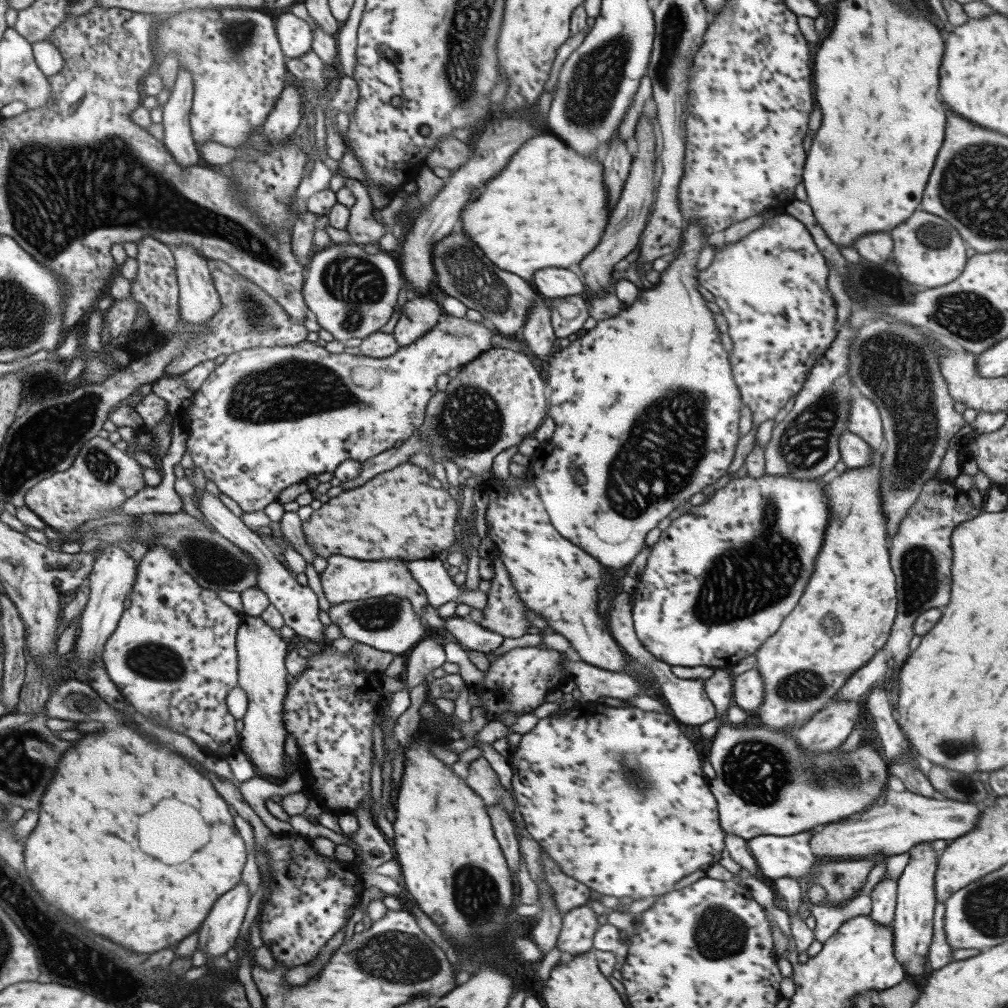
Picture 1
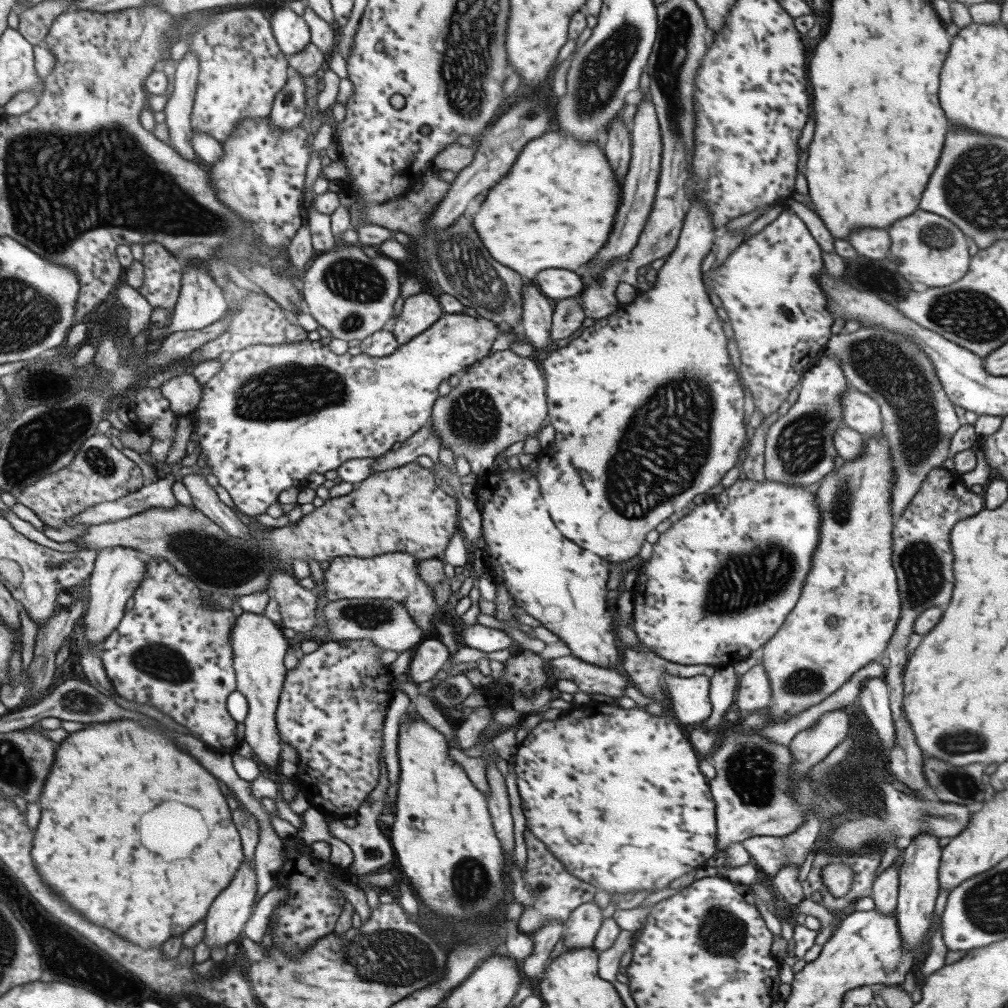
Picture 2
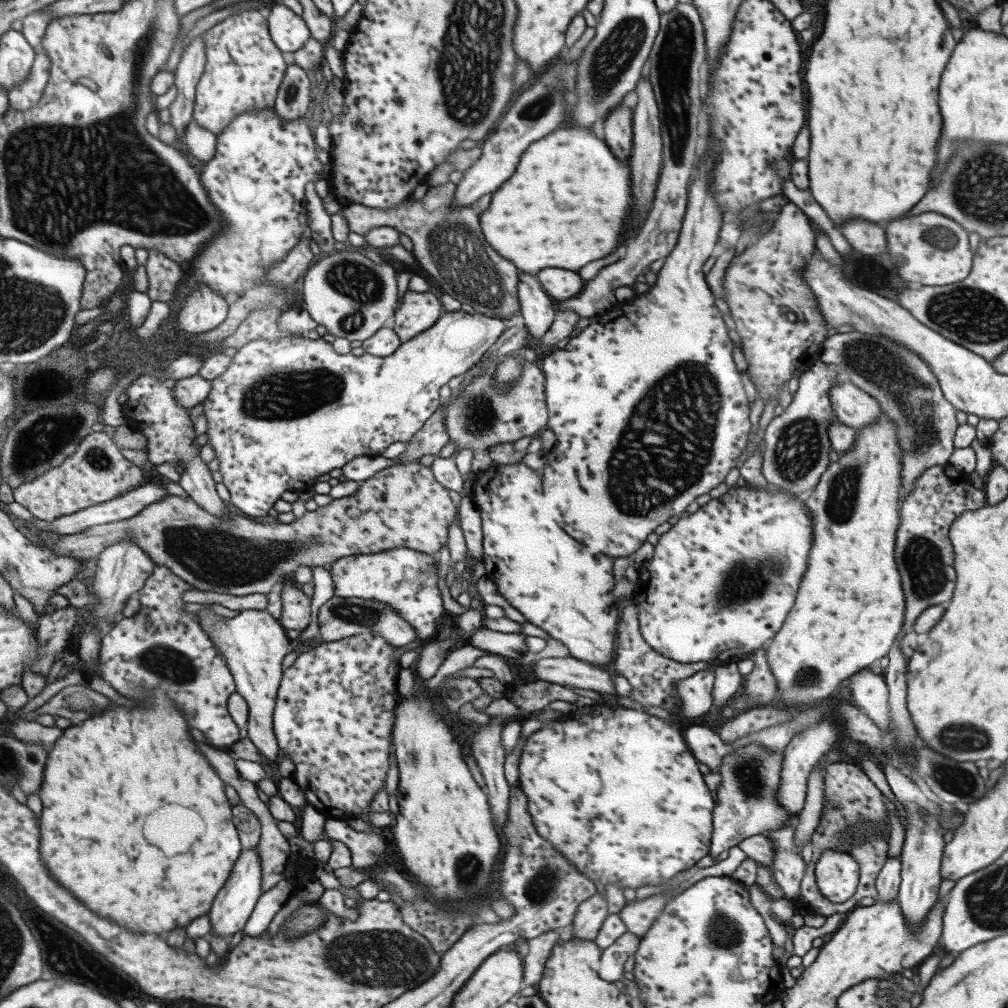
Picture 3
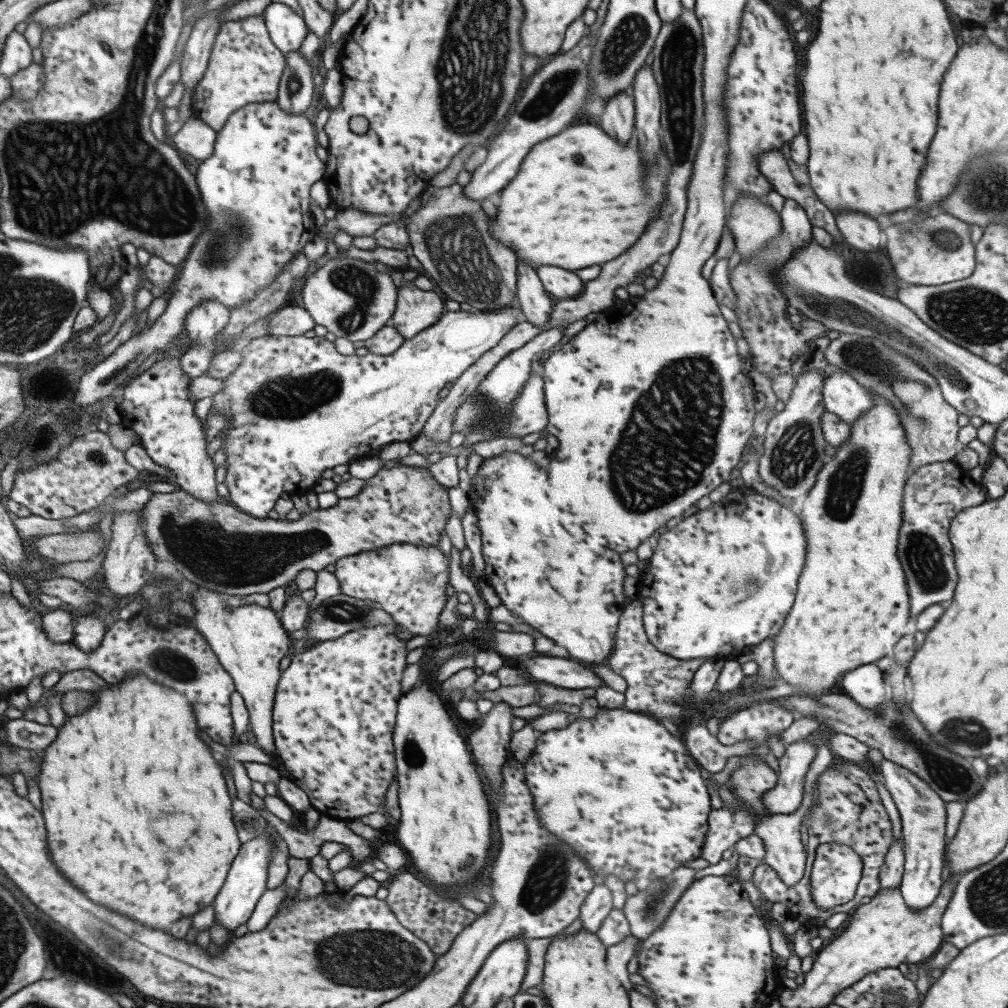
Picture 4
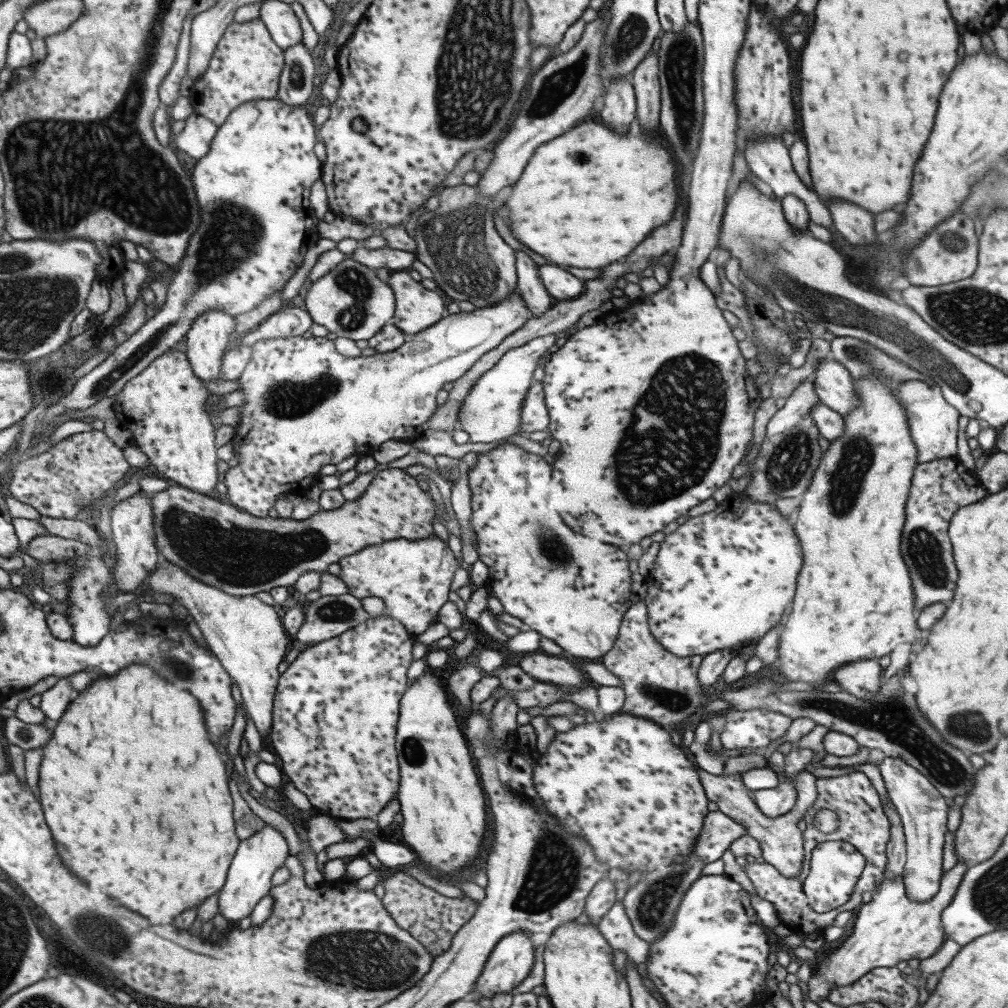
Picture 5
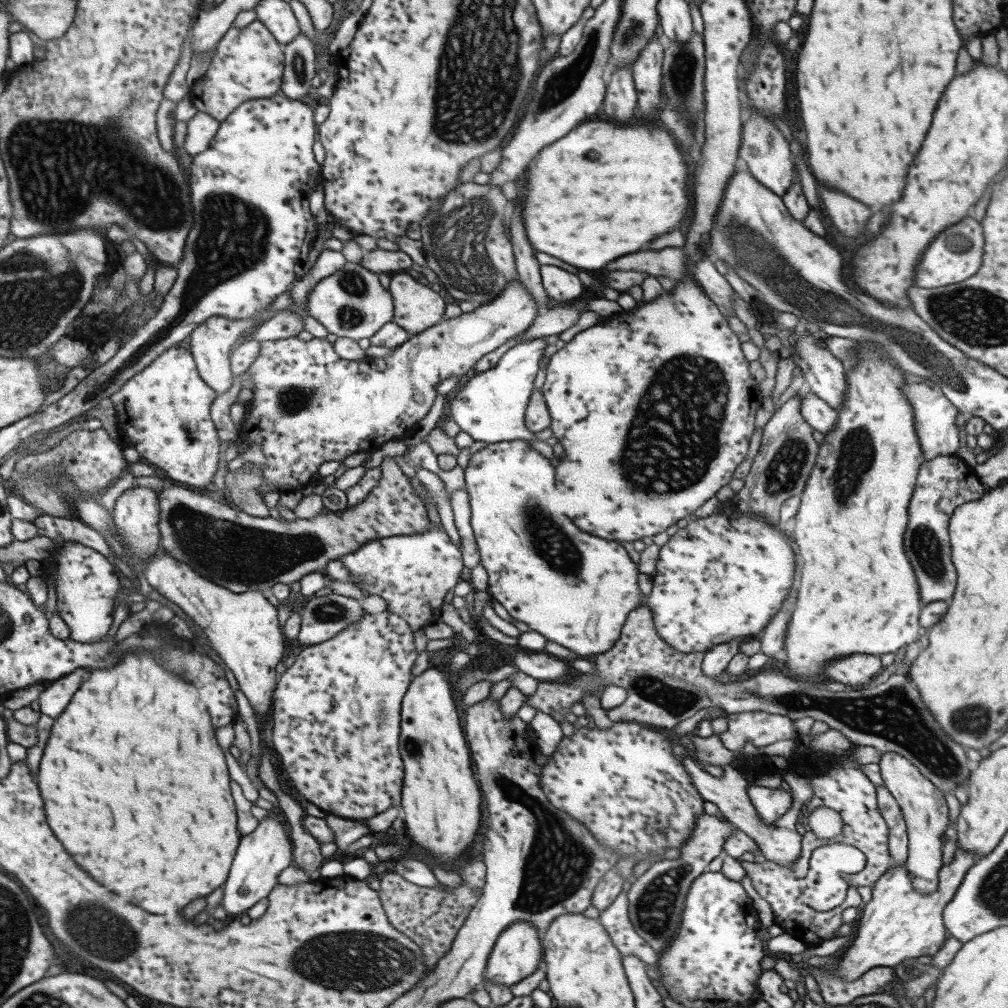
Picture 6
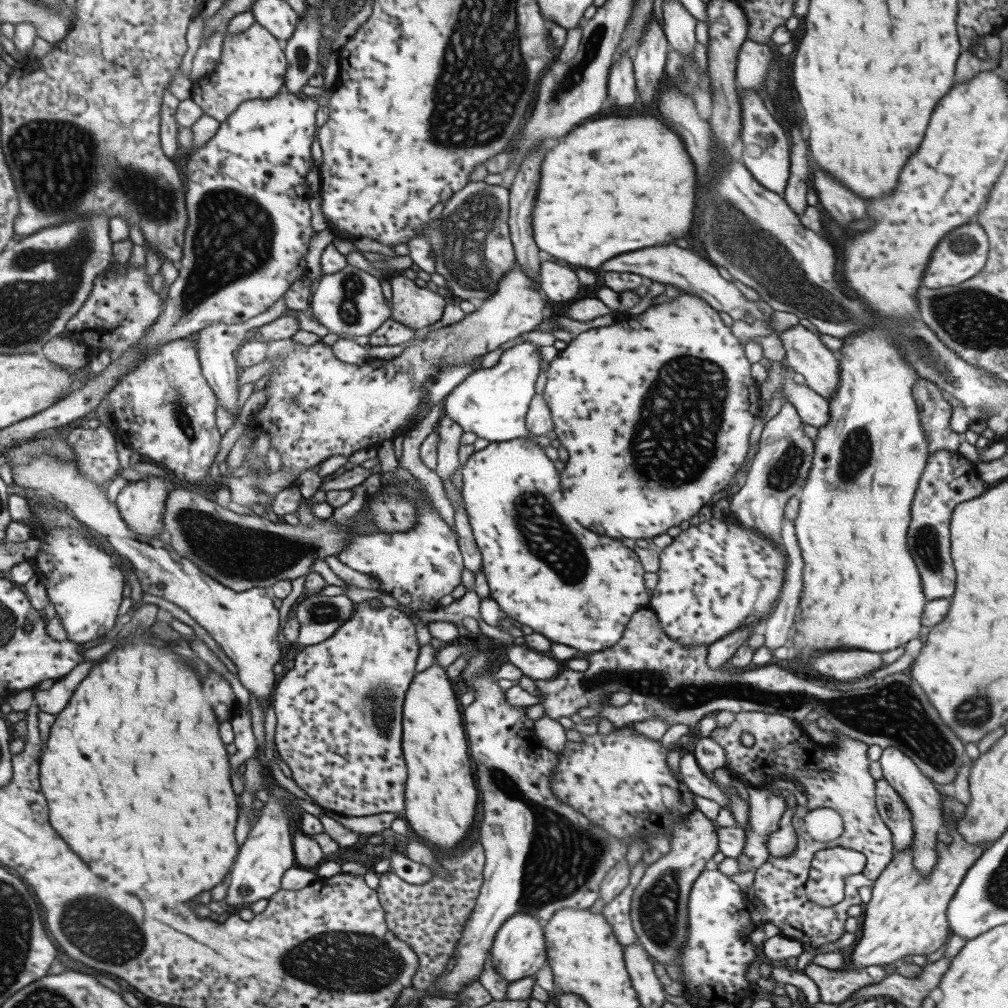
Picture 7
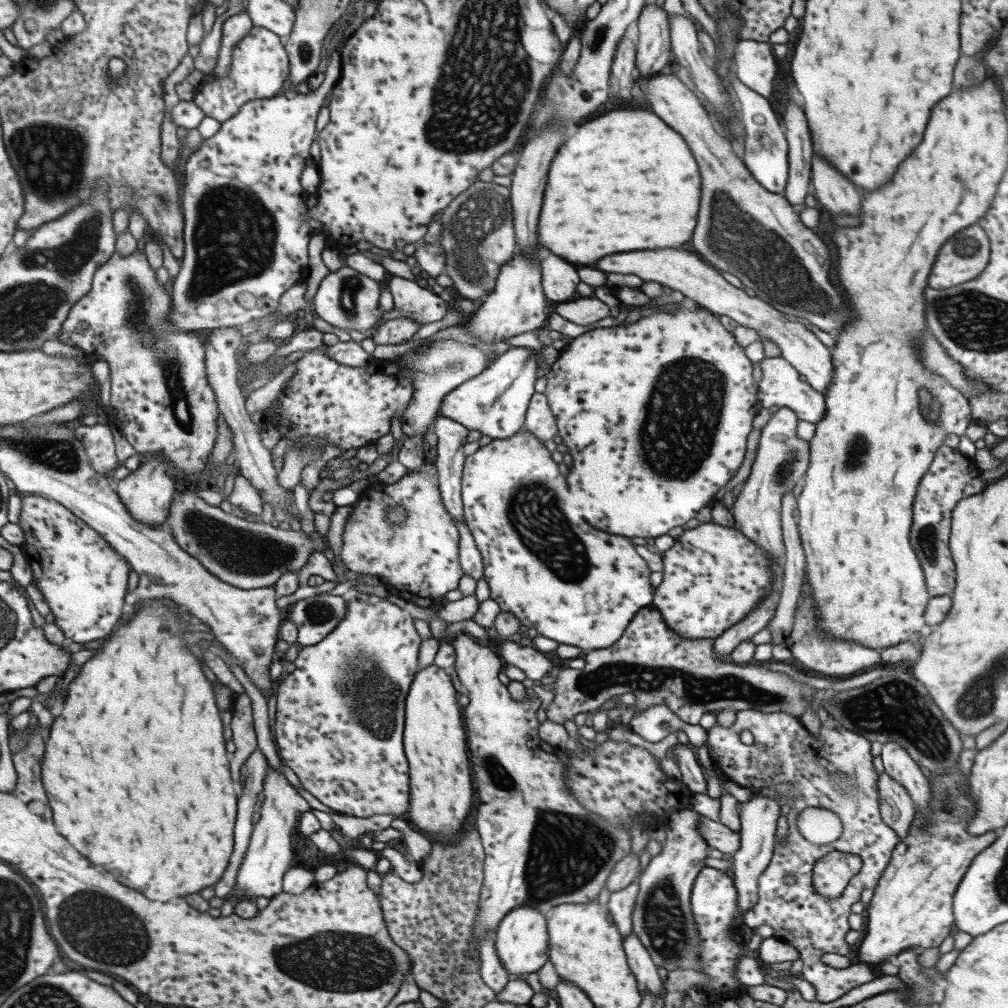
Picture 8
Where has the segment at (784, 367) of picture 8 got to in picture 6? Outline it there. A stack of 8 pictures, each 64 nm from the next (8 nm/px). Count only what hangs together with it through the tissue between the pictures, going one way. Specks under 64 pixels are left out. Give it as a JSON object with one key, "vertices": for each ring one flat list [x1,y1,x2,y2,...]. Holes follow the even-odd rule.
{"vertices":[[798,390,800,393,800,415,813,429,825,434,836,423,836,410,832,409,824,400,815,396,811,391]]}

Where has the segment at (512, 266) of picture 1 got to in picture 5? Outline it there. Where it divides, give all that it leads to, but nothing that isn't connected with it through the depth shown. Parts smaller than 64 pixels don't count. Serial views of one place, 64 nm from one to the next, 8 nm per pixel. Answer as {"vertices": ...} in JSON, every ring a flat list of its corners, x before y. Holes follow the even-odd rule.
{"vertices":[[586,119,561,136,540,144,523,168,521,178,511,185,513,192,505,202,509,206,511,234,529,250,557,266,601,268,627,256,653,228,663,226,673,216,677,204,676,162,665,142,659,132,647,140,635,128,617,134,605,125]]}

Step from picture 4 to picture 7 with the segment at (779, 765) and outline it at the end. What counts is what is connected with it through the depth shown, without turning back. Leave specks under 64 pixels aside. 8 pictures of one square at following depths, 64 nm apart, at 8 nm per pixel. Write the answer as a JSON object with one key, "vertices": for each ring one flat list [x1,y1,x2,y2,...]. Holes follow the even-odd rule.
{"vertices":[[747,786,747,824,743,850,736,858,740,872,755,870,770,856,767,837,777,830,778,820,785,812,784,794,773,795,762,787]]}

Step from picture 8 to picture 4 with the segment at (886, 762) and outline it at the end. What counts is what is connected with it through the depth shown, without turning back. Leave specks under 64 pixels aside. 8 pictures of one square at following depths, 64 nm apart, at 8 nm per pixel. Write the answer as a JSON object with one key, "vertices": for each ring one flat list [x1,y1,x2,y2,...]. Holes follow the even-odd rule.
{"vertices":[[882,759,879,765,876,766,877,774,880,776,883,786,888,790,899,814,901,824,901,840,903,841,903,856,904,865,902,870,902,879,898,884,900,895,904,903,912,909,925,908,929,906,933,899,936,898,942,885,941,867,943,866,944,852,946,851,945,844,945,802,933,792,929,785,921,780,914,772,908,768,895,764,893,761]]}

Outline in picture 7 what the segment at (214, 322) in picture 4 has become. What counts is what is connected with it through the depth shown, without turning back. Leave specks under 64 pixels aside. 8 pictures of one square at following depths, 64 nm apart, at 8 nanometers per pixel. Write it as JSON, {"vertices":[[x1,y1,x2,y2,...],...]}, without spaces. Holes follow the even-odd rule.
{"vertices":[[279,298,277,302,273,304,261,314,246,320,245,322,240,322,239,324,223,324,222,322,216,322,207,328,202,328,197,331,197,337,195,338,194,344,197,349,197,356,200,364,200,371,209,388,216,395,216,404,222,406,231,416,233,416,234,422,237,422,239,418,239,411,237,408,237,392,238,387,236,379,239,375,239,368,235,363,235,358,233,358,233,352,237,350,245,338,245,332,250,328,259,328,267,322,271,322,284,313,286,306,283,304,283,298]]}

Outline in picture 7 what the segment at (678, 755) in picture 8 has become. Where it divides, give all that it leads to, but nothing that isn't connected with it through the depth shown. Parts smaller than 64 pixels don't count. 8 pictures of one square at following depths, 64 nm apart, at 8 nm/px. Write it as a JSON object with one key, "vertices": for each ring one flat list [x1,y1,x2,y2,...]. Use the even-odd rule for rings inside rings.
{"vertices":[[687,751,681,752,678,762,678,774,680,778,687,785,687,788,694,794,706,799,714,800,720,808,728,803,733,818,741,826,741,829,745,830,748,827,747,824,747,801,739,799,735,789,729,785,728,793,731,795,731,799,725,797,725,793,715,784,711,783,705,776,703,771,699,768,699,765,695,762,693,753]]}

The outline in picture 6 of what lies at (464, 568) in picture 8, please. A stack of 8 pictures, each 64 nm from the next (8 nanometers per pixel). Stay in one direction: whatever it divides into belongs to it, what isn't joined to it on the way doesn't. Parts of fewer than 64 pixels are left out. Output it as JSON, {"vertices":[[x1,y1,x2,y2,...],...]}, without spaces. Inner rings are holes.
{"vertices":[[465,488,455,490,449,496,454,528,459,536,458,549,462,558,462,565,467,568,477,567,480,564,479,553,470,528,469,497]]}

